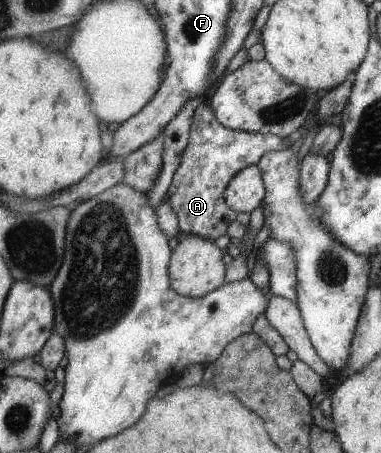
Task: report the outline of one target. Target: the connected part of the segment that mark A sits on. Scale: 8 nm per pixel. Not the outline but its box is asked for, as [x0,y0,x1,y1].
[166,101,288,242]

